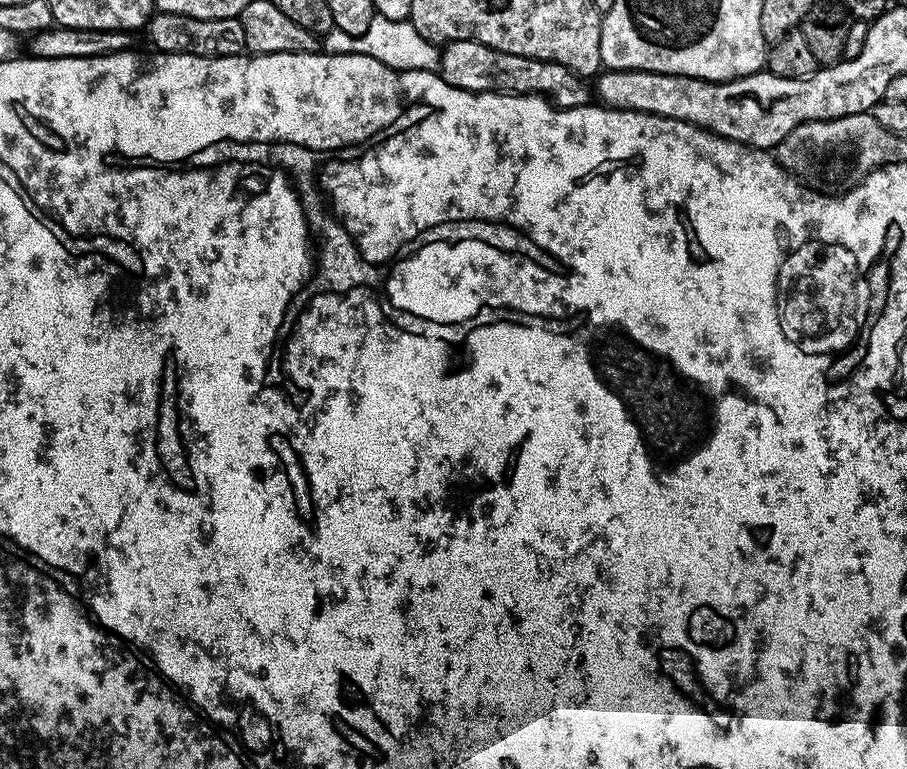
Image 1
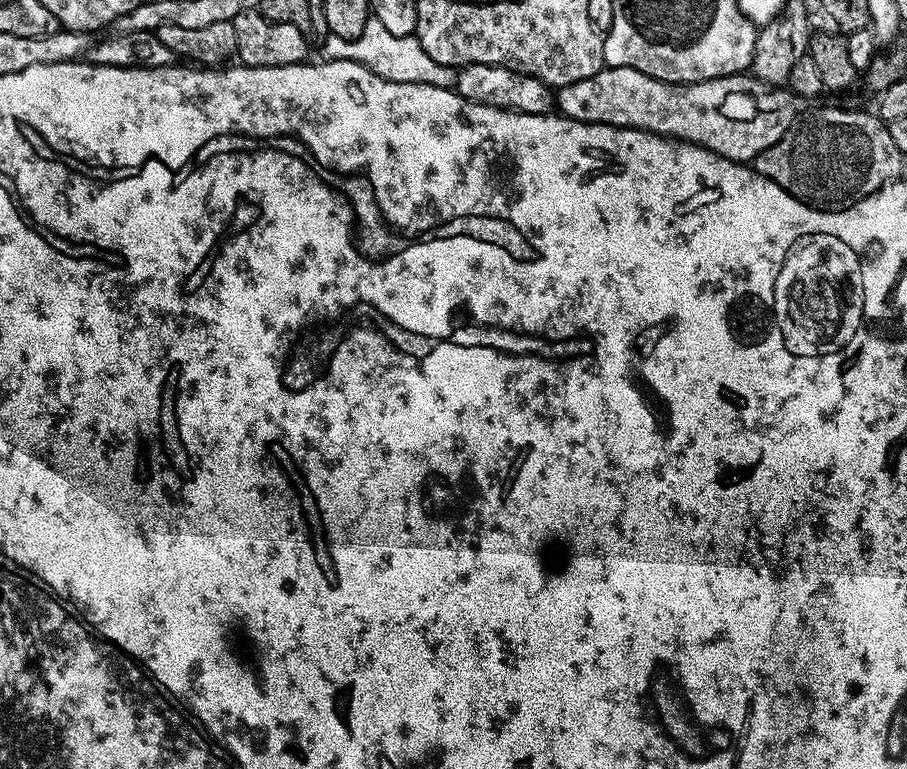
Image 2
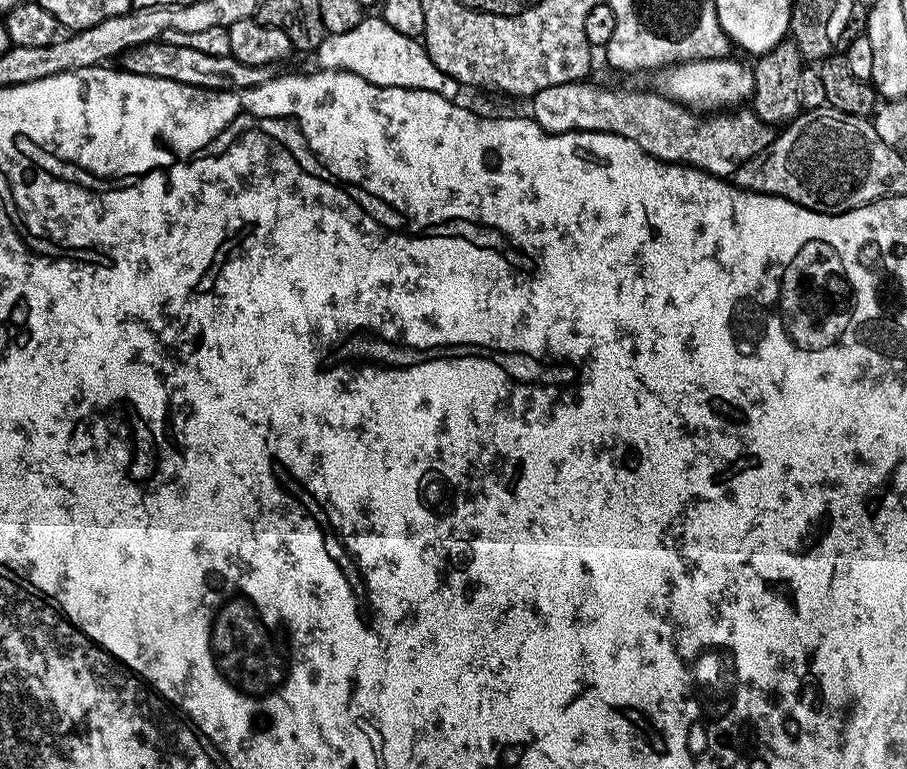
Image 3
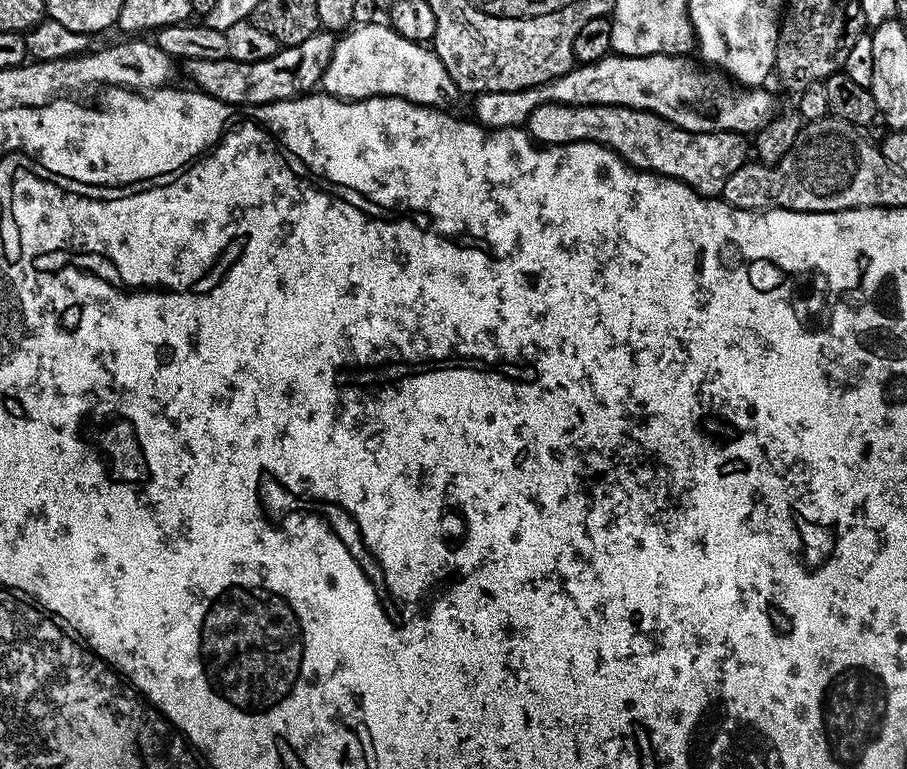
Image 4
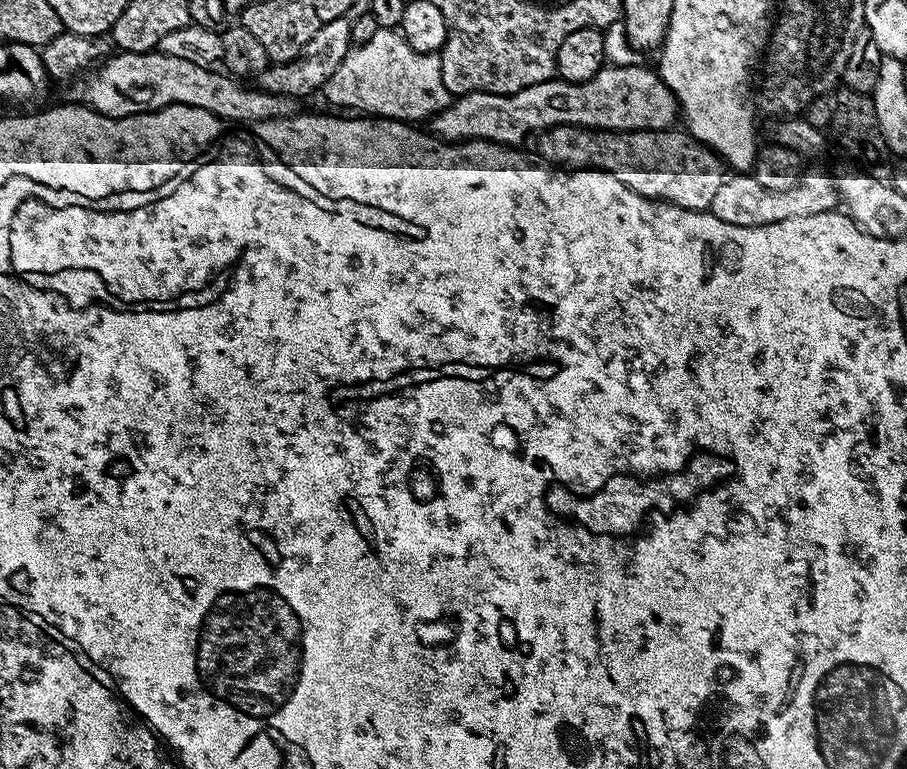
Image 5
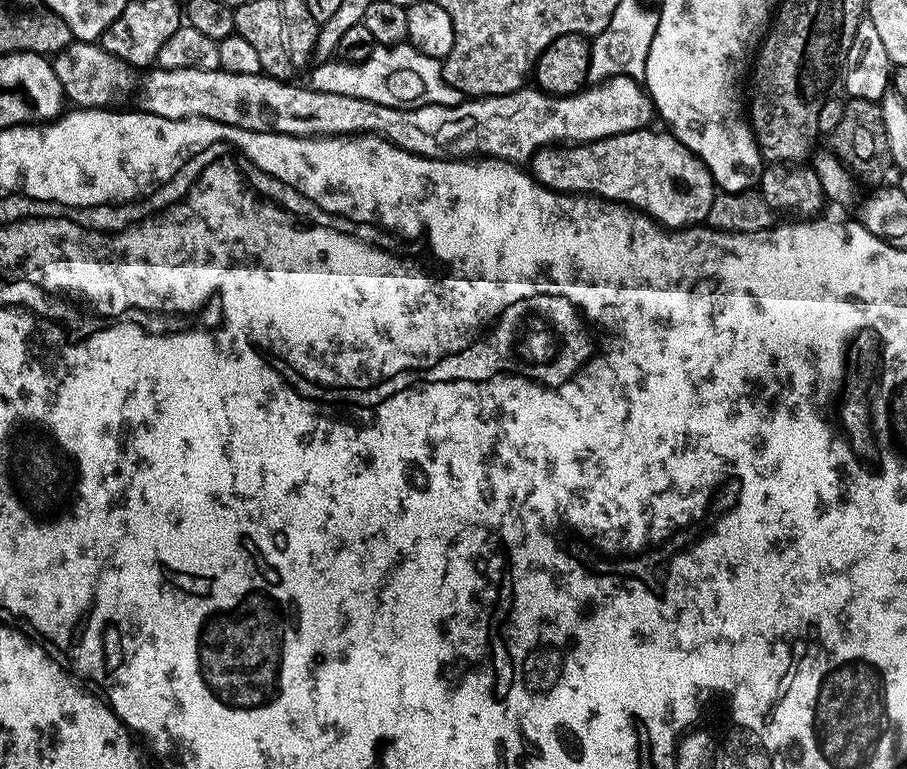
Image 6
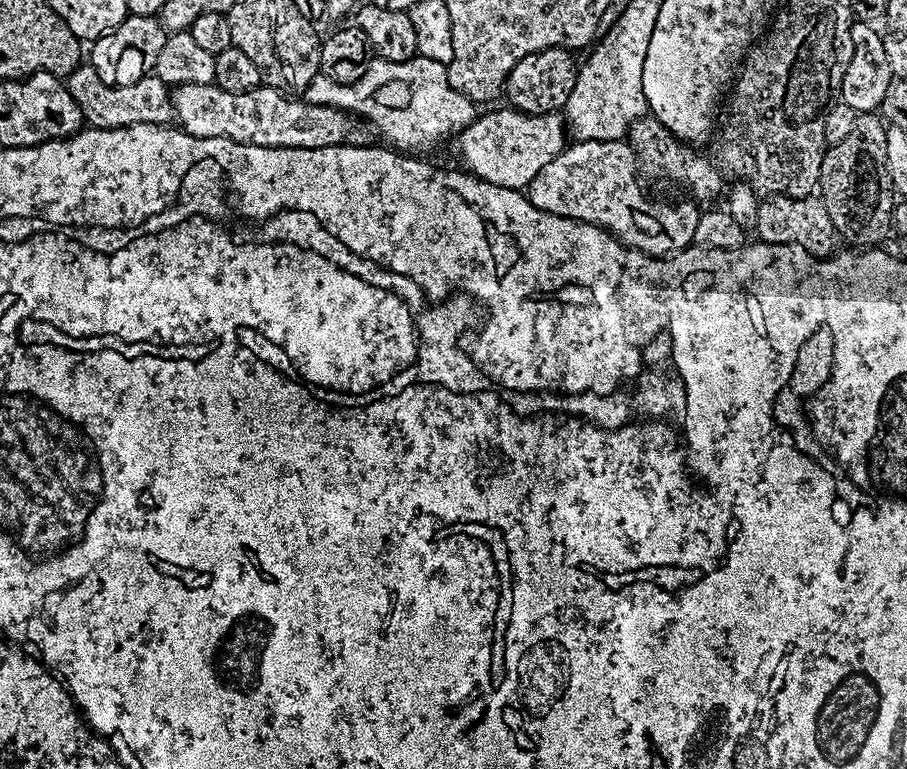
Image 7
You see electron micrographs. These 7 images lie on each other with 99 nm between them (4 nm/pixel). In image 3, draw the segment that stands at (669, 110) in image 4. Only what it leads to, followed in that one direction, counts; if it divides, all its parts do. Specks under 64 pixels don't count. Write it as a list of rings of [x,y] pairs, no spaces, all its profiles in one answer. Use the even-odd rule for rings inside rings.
[[[691,60],[685,64],[673,64],[671,68],[661,68],[655,73],[655,91],[661,96],[669,96],[678,104],[697,114],[720,114],[735,109],[743,102],[751,101],[754,90],[753,65],[740,60]]]

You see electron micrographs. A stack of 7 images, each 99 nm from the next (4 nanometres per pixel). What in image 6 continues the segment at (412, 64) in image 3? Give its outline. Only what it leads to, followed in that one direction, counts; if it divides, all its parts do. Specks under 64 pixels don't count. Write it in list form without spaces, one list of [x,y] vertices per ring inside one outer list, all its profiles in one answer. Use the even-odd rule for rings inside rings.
[[[411,44],[378,46],[370,58],[361,64],[342,64],[333,58],[320,62],[311,69],[310,86],[315,92],[346,94],[350,98],[366,98],[366,102],[378,102],[395,108],[417,108],[427,104],[454,106],[460,103],[462,94],[444,80],[441,61],[422,54]]]

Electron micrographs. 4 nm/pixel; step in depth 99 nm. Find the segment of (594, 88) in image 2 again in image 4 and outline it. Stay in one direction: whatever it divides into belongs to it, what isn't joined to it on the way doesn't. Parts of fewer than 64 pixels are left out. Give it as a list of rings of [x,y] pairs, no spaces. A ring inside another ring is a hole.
[[[543,104],[531,112],[526,131],[537,145],[594,142],[618,152],[631,167],[657,172],[688,184],[702,196],[723,193],[726,178],[749,159],[750,144],[738,132],[691,132],[674,126],[653,112],[622,106]]]

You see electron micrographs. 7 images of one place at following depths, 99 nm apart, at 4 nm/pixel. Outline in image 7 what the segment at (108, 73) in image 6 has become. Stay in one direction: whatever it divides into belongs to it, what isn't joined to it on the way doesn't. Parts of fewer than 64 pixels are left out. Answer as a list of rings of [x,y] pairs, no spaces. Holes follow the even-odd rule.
[[[81,62],[66,77],[66,83],[74,102],[82,110],[85,121],[94,128],[125,128],[135,124],[167,124],[174,120],[172,93],[169,85],[154,74],[140,77],[133,85],[107,85],[98,76],[91,63]]]

